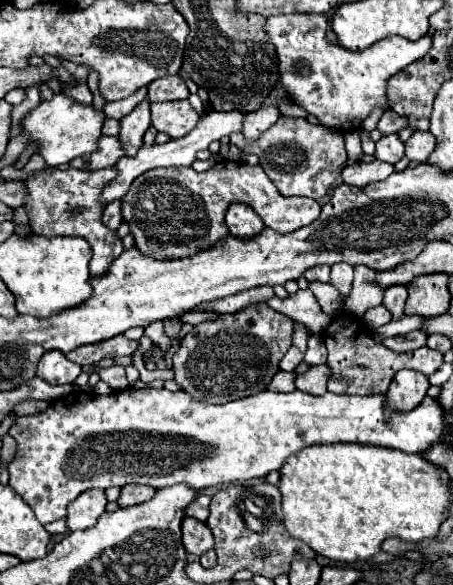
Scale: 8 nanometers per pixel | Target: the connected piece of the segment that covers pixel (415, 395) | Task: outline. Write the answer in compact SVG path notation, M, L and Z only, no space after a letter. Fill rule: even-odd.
M411 369L397 371L387 391L389 407L393 407L393 411L413 409L427 395L427 389L429 389L429 379L423 373Z

